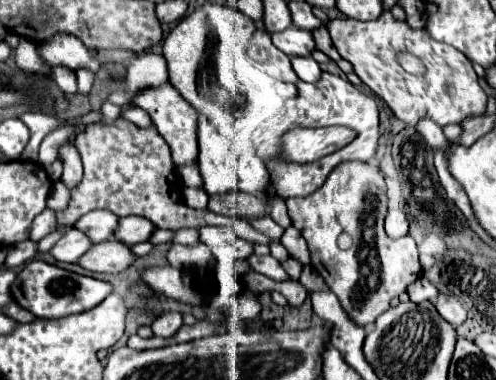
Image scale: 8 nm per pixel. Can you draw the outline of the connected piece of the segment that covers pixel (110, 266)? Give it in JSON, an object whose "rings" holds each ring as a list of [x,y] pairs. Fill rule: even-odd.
{"rings":[[[107,240],[93,244],[81,258],[79,264],[91,272],[123,272],[135,262],[135,254],[129,246],[119,240]]]}

